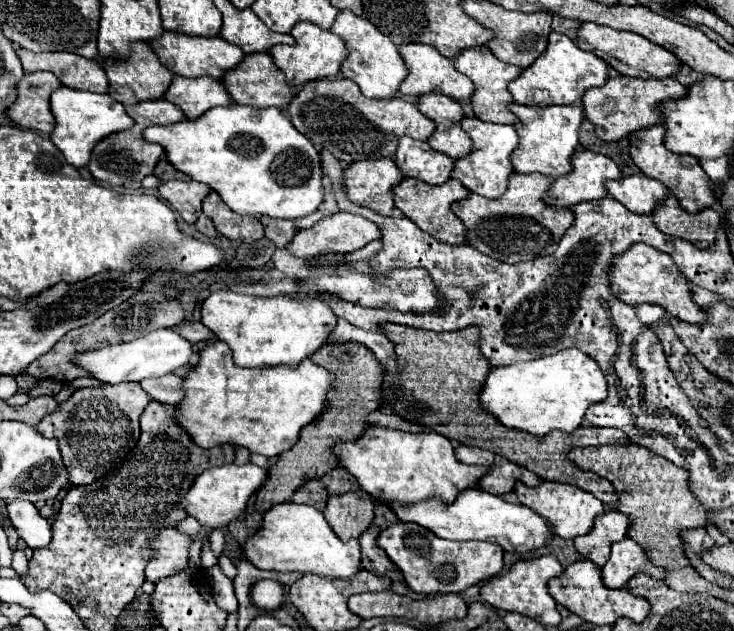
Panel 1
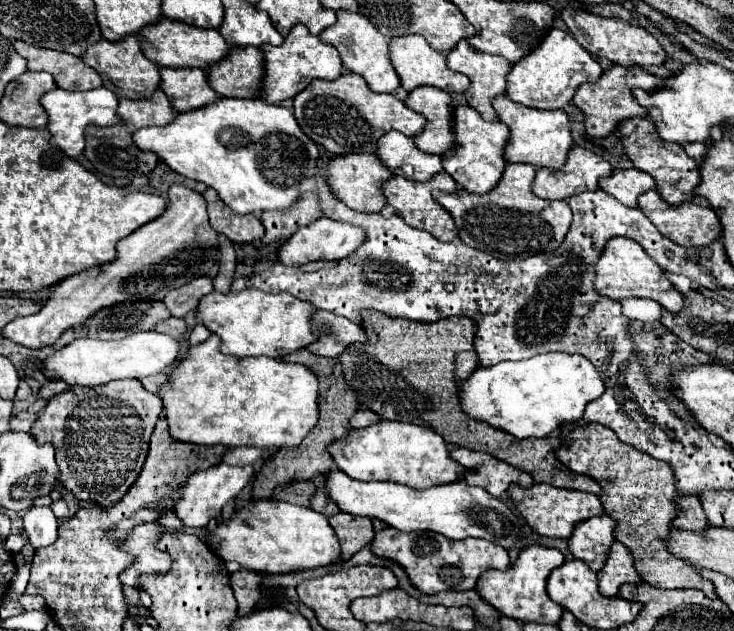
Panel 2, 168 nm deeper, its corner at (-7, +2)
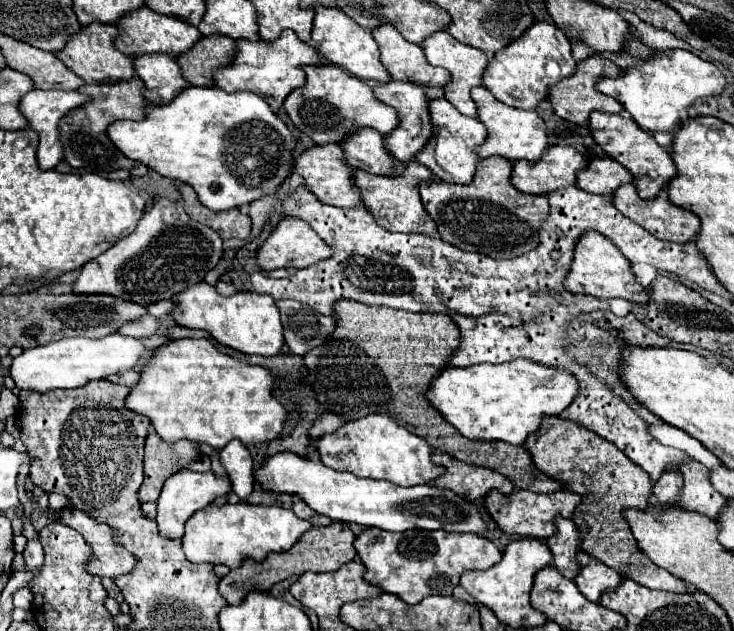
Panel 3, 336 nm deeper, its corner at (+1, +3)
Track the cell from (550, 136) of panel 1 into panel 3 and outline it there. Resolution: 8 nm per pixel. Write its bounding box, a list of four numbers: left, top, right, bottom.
[471,86,547,162]

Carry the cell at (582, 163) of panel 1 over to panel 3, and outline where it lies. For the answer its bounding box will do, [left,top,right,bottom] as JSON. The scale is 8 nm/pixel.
[511,146,587,194]

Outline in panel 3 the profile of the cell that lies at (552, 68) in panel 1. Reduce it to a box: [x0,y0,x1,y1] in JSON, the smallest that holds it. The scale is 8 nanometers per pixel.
[483,22,577,110]

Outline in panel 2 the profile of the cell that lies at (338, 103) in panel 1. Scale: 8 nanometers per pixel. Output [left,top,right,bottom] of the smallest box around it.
[293,73,427,155]

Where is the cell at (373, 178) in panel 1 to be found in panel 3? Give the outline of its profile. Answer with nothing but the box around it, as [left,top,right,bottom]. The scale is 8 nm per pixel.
[295,144,363,208]

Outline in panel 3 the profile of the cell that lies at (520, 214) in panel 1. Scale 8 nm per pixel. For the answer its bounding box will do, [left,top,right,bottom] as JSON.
[419,156,547,258]

